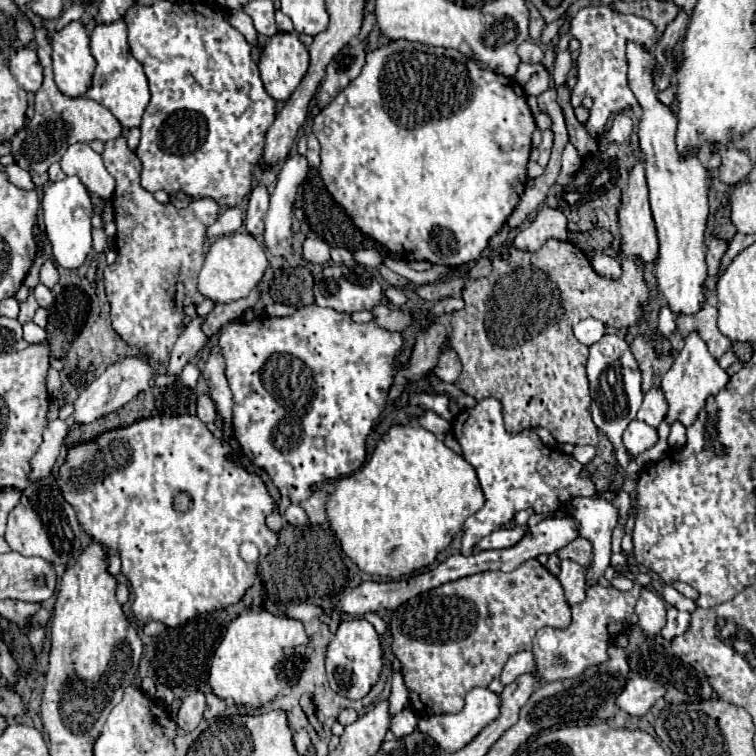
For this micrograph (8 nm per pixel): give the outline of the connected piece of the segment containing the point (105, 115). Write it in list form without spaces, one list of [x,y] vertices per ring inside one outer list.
[[[39,28],[35,30],[35,42],[37,42],[37,54],[45,70],[45,80],[43,86],[35,92],[35,116],[33,120],[21,128],[13,140],[11,140],[11,156],[15,158],[15,164],[21,166],[23,170],[29,170],[33,176],[33,184],[37,188],[43,188],[43,184],[49,180],[47,168],[53,162],[59,162],[63,156],[63,150],[75,142],[93,142],[93,140],[113,140],[121,136],[121,126],[115,120],[115,116],[101,106],[95,100],[89,100],[85,96],[81,98],[69,98],[59,92],[59,88],[53,82],[53,72],[51,72],[51,46],[45,36],[45,30]]]

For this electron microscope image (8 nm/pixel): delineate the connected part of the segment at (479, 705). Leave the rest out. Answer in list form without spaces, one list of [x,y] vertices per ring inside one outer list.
[[[473,688],[467,694],[467,700],[465,700],[465,706],[461,712],[457,712],[457,714],[433,714],[433,716],[419,718],[419,730],[429,734],[443,752],[453,754],[453,752],[461,750],[463,746],[467,746],[497,716],[499,716],[499,696],[489,692],[487,688]]]

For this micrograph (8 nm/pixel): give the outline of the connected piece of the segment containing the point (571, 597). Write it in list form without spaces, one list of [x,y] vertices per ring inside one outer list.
[[[561,560],[561,574],[557,576],[565,588],[565,598],[571,606],[581,604],[585,600],[585,568],[581,568],[573,560]]]

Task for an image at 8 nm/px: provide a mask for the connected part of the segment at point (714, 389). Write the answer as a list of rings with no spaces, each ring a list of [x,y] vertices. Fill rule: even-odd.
[[[693,330],[693,332],[685,338],[685,348],[683,348],[681,352],[673,354],[673,366],[671,366],[671,370],[663,376],[661,388],[663,388],[665,398],[667,398],[667,402],[669,402],[669,412],[667,412],[665,420],[661,422],[661,426],[657,428],[659,440],[657,440],[657,444],[655,444],[653,448],[645,450],[643,454],[639,454],[639,456],[635,458],[637,466],[639,466],[639,468],[645,468],[645,466],[649,466],[649,464],[653,464],[653,462],[660,461],[669,450],[667,439],[671,424],[673,424],[675,420],[683,422],[685,426],[693,424],[693,420],[695,420],[697,412],[703,408],[705,400],[707,400],[709,396],[717,394],[721,388],[725,388],[727,382],[729,382],[727,372],[721,370],[721,366],[717,364],[717,360],[715,360],[715,358],[709,354],[709,350],[705,348],[705,342],[703,342],[703,338],[699,336],[699,332]]]

